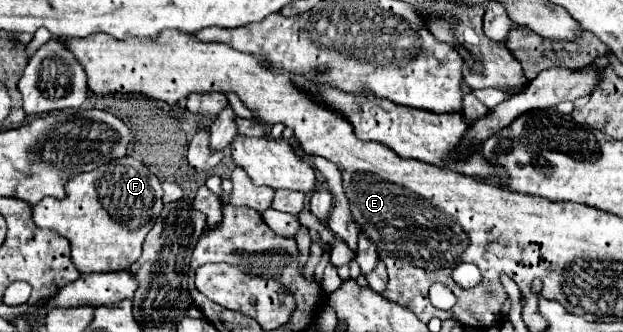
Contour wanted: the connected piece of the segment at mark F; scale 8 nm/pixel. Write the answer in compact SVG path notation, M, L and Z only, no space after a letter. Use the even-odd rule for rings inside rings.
M128 155L68 179L64 189L64 199L42 199L34 207L34 223L54 229L70 241L72 263L82 275L130 267L140 257L142 243L162 211L160 179L142 161Z

